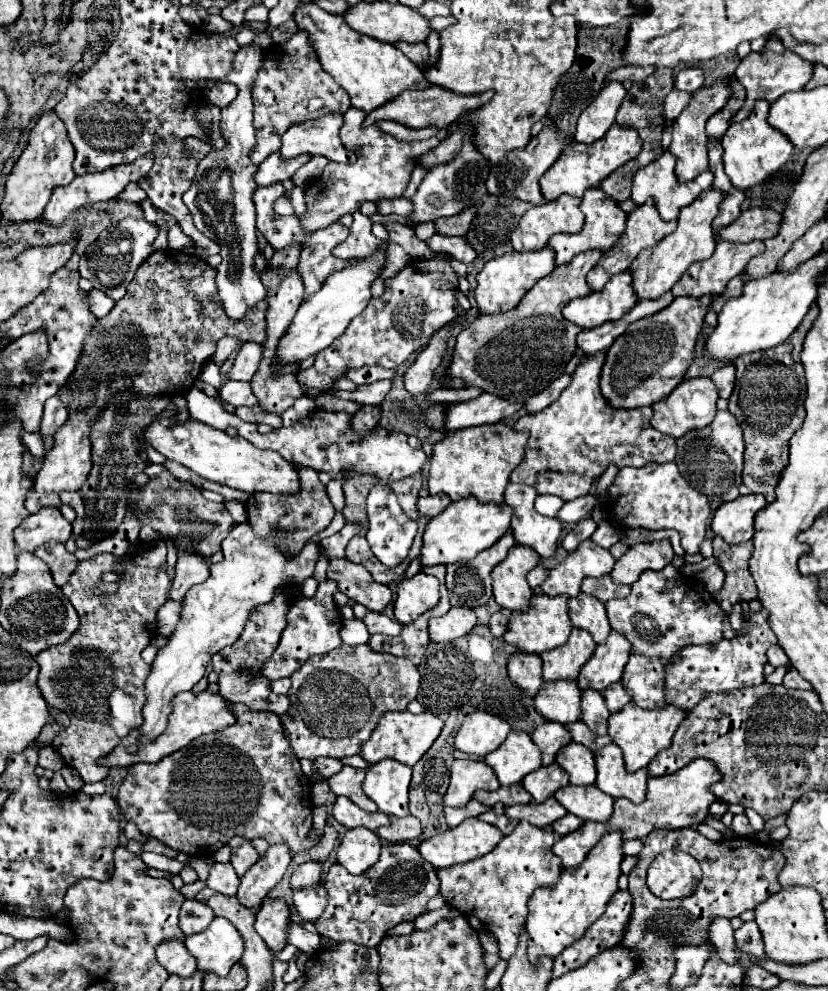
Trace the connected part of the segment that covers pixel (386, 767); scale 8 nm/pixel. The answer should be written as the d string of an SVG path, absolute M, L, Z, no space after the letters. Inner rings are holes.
M381 760L367 768L363 792L389 816L407 816L407 790L411 782L411 768L397 760Z

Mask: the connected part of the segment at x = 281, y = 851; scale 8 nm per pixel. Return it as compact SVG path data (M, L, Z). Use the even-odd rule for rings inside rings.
M287 844L269 846L267 852L255 862L255 866L247 870L247 874L241 878L241 886L237 892L239 902L257 912L267 892L283 878L291 858L293 852Z

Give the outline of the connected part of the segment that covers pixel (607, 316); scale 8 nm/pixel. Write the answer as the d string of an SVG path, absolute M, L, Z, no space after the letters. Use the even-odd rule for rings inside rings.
M629 270L613 276L609 284L603 286L599 292L571 300L563 308L563 316L585 330L597 328L599 324L611 320L619 320L637 304L637 296L631 286L631 280L633 278Z

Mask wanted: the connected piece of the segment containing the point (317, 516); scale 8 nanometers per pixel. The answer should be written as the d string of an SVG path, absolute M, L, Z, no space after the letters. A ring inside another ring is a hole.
M299 468L299 476L303 480L303 492L299 492L299 496L271 496L265 492L255 492L245 502L247 522L253 526L255 534L267 536L273 528L283 530L283 536L277 540L277 548L289 558L299 554L303 544L307 544L313 534L325 530L335 516L335 508L331 508L329 496L317 478L317 472L311 472L311 468Z

